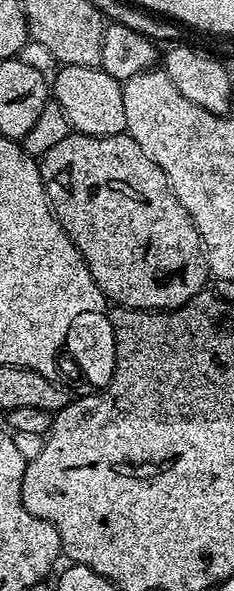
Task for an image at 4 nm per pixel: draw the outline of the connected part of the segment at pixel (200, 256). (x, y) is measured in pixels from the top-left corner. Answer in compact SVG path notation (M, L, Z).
M72 132L41 157L39 173L57 222L61 222L65 234L69 234L83 255L89 274L93 274L97 286L112 305L170 312L208 287L207 253L203 251L197 226L173 194L157 162L144 154L133 137L126 133L89 136Z

